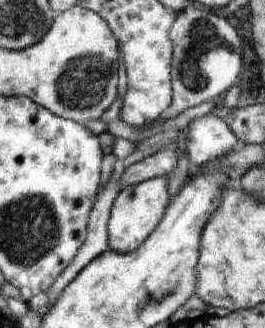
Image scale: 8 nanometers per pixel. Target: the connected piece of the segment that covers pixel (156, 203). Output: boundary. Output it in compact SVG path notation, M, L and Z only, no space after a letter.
M156 176L120 190L120 194L114 199L112 217L109 219L110 250L118 254L128 254L138 250L142 242L157 229L166 210L166 204L168 204L168 186L166 186L165 176L162 178Z

